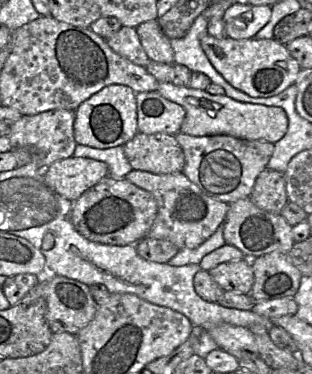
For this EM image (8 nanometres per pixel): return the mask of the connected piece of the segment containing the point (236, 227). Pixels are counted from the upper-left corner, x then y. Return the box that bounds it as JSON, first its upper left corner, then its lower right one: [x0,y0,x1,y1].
[222,198,295,260]

